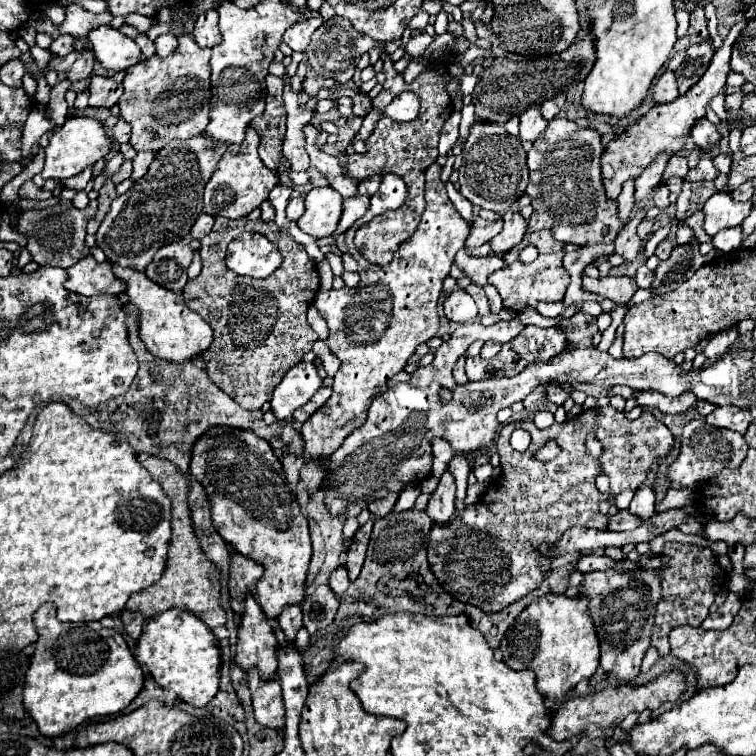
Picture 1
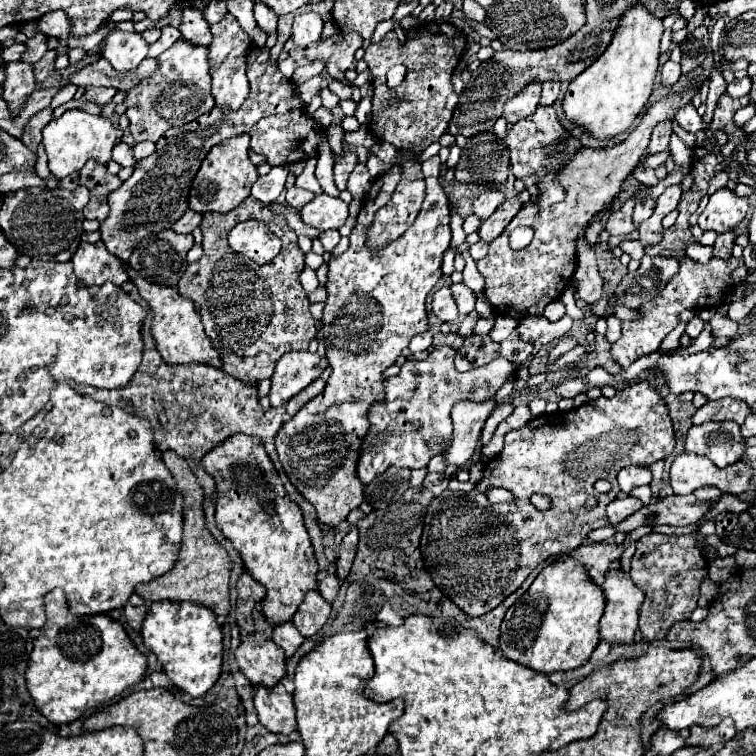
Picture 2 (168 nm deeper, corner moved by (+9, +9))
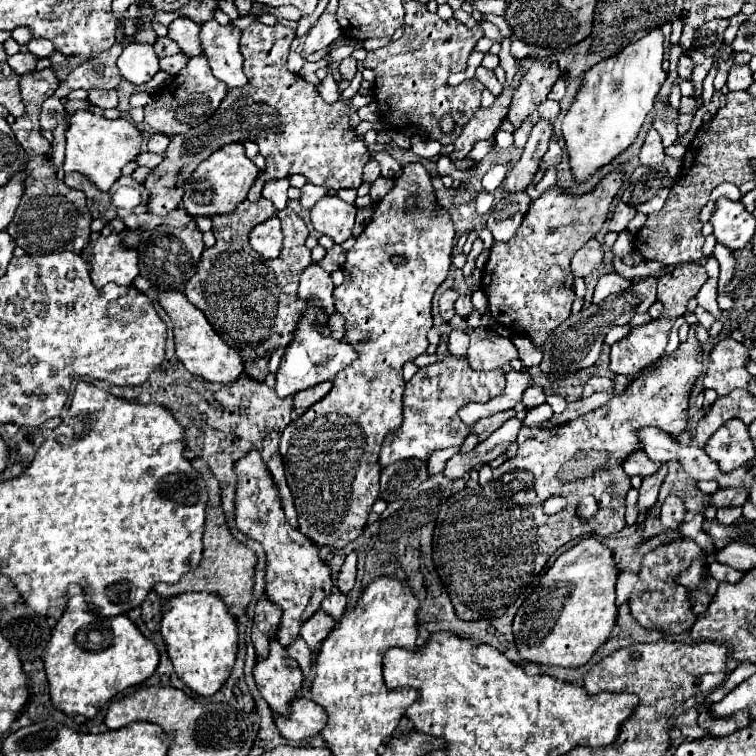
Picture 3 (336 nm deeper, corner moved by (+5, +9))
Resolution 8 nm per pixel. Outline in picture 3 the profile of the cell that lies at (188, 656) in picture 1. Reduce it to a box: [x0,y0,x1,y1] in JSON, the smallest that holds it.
[161,593,239,697]

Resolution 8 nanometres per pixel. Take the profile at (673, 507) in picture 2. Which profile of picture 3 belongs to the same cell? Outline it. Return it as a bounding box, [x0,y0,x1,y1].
[711,489,749,507]

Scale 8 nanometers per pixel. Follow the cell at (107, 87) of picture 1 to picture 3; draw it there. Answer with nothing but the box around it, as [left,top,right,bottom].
[89,89,117,109]

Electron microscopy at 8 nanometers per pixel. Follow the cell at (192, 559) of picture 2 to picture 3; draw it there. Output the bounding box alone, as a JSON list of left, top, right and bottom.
[155,459,257,617]

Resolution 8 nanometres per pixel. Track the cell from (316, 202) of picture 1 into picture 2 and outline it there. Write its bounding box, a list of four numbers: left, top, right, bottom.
[301,193,347,229]

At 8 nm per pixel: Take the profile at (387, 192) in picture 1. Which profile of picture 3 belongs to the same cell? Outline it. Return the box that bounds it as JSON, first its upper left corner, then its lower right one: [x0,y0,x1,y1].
[279,163,453,549]

